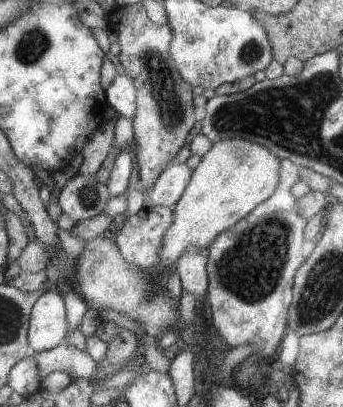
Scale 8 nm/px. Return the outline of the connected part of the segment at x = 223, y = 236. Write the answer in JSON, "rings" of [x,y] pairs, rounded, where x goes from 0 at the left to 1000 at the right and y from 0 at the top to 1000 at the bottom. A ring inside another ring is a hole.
{"rings":[[[825,391],[819,405],[819,452],[810,455],[808,472],[799,474],[787,489],[767,494],[758,504],[752,504],[752,509],[743,509],[723,531],[694,543],[688,553],[679,553],[653,572],[641,572],[641,577],[630,582],[630,592],[624,592],[624,597],[612,602],[612,609],[606,612],[609,644],[603,651],[603,668],[609,695],[601,747],[606,747],[615,759],[615,786],[630,796],[630,803],[641,811],[647,828],[671,850],[679,855],[706,848],[714,848],[714,853],[735,853],[738,860],[746,862],[741,877],[758,877],[764,885],[776,887],[787,882],[793,872],[805,872],[805,867],[810,867],[816,843],[843,811],[843,764],[845,749],[854,747],[854,705],[860,678],[866,676],[869,661],[875,661],[880,651],[892,646],[898,624],[904,619],[904,607],[913,602],[886,587],[886,563],[892,563],[892,548],[898,545],[898,538],[875,528],[875,518],[869,518],[869,494],[860,482],[845,474],[851,457],[869,450],[869,445],[878,445],[878,440],[880,413],[872,405],[863,405],[863,400],[851,400],[845,391]]]}

